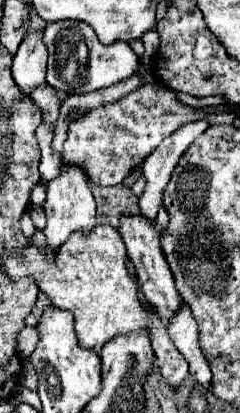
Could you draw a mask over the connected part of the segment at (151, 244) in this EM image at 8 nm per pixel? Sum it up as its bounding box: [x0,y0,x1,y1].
[120,214,180,320]

